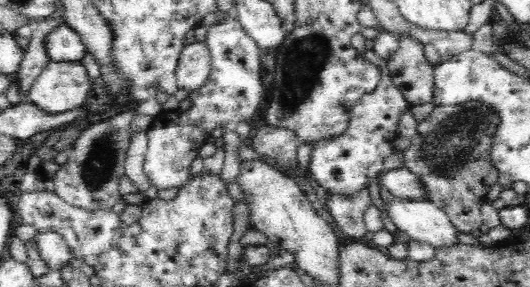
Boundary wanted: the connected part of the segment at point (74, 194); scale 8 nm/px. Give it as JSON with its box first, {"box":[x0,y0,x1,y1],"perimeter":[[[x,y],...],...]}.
{"box":[54,84,163,210],"perimeter":[[[157,84],[148,88],[149,98],[137,102],[134,109],[127,113],[119,113],[111,119],[92,123],[76,134],[72,152],[67,161],[54,176],[54,192],[73,207],[89,210],[111,210],[119,201],[122,193],[119,191],[119,179],[124,175],[125,155],[131,143],[129,127],[135,115],[151,115],[155,117],[163,111],[163,104],[157,100]]]}

